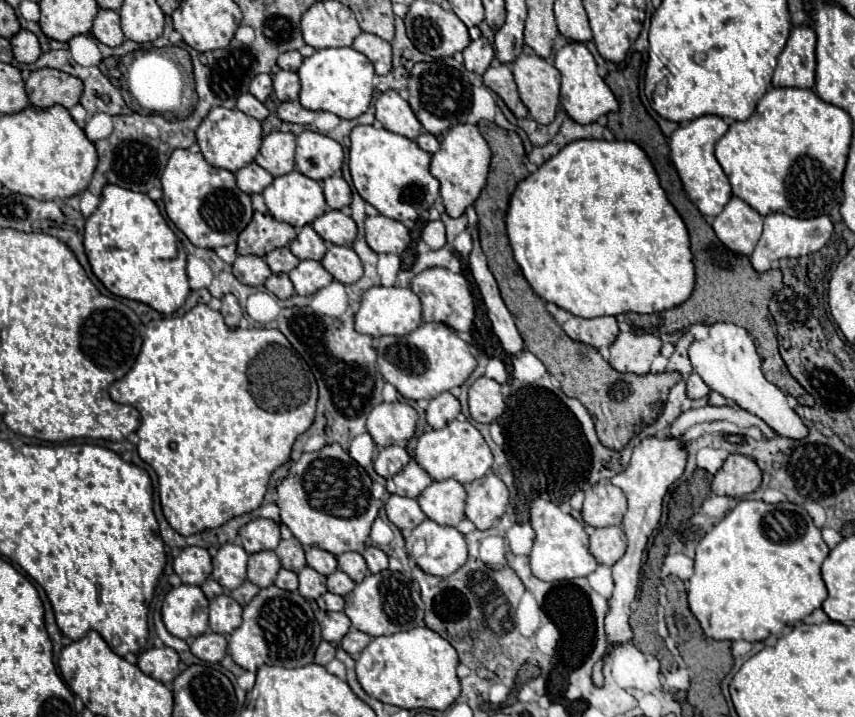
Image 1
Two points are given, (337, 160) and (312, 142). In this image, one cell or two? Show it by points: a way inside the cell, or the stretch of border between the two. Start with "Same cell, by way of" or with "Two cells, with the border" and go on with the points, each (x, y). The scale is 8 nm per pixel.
Same cell, by way of (333, 154), (317, 137)

